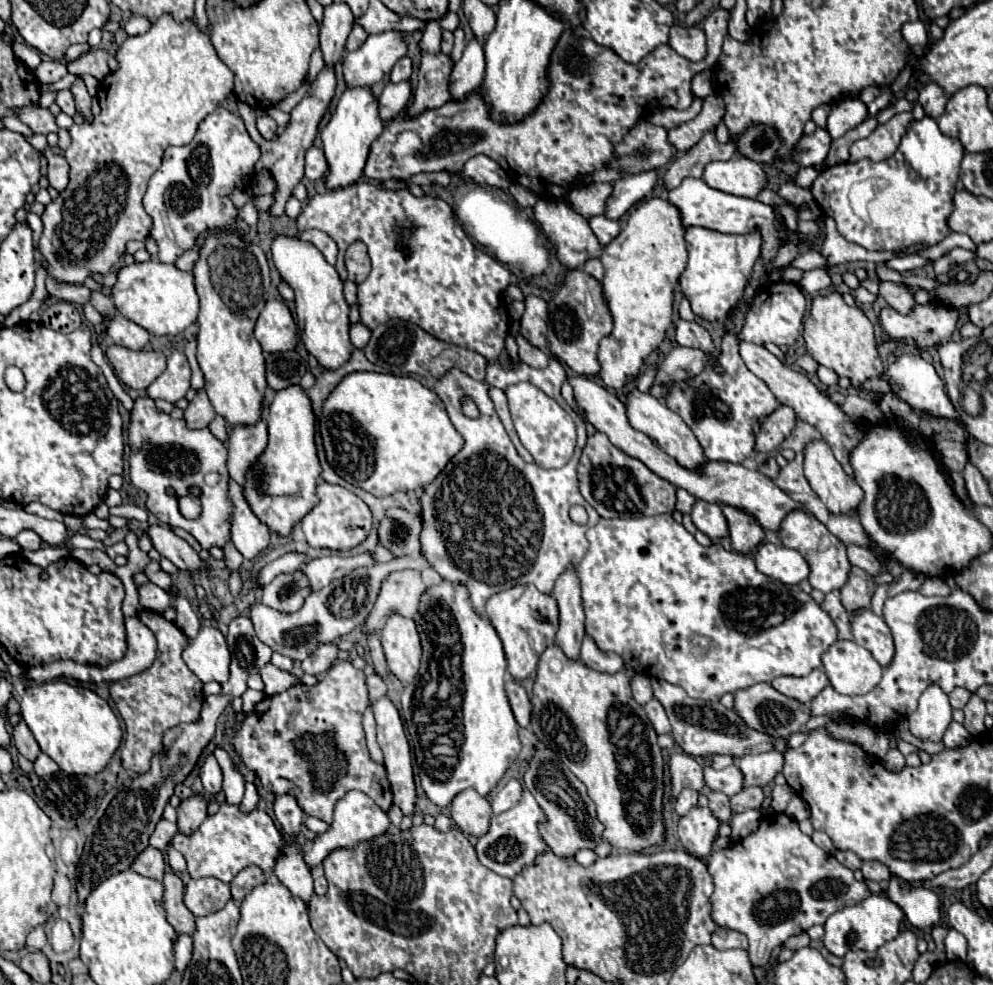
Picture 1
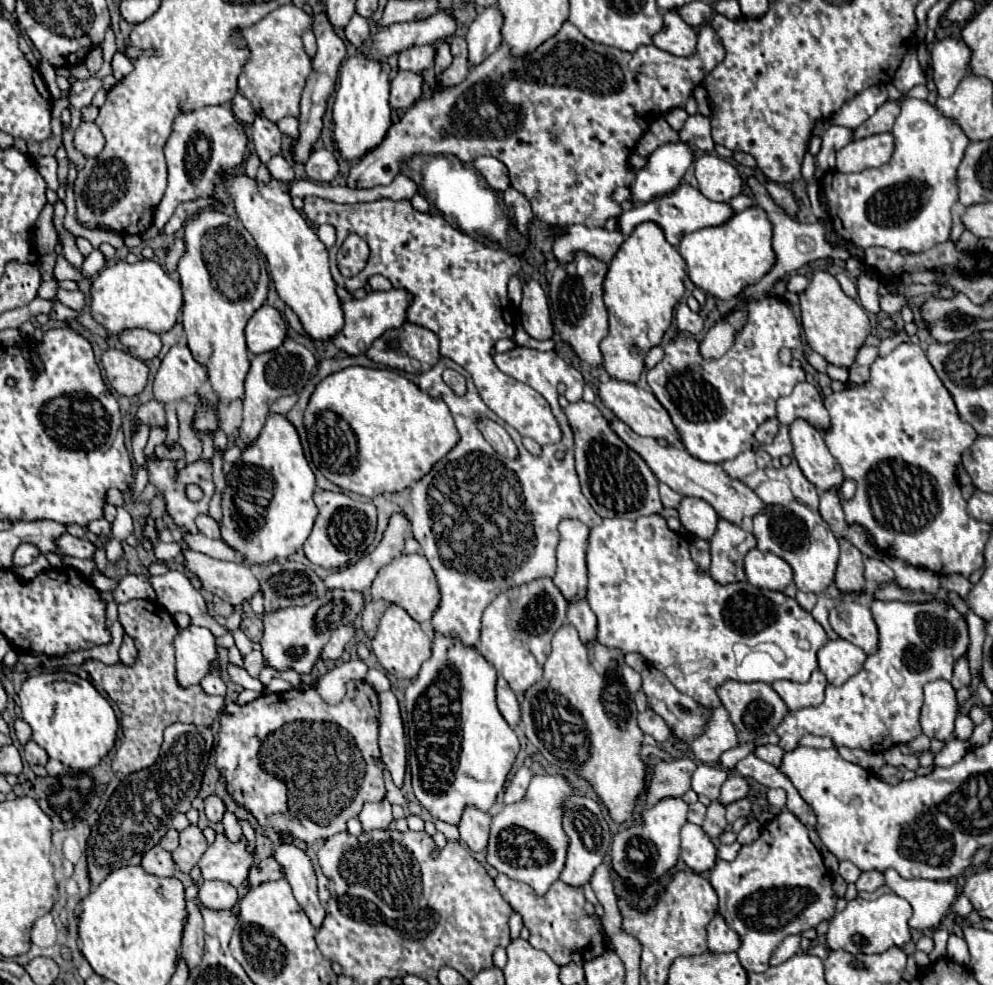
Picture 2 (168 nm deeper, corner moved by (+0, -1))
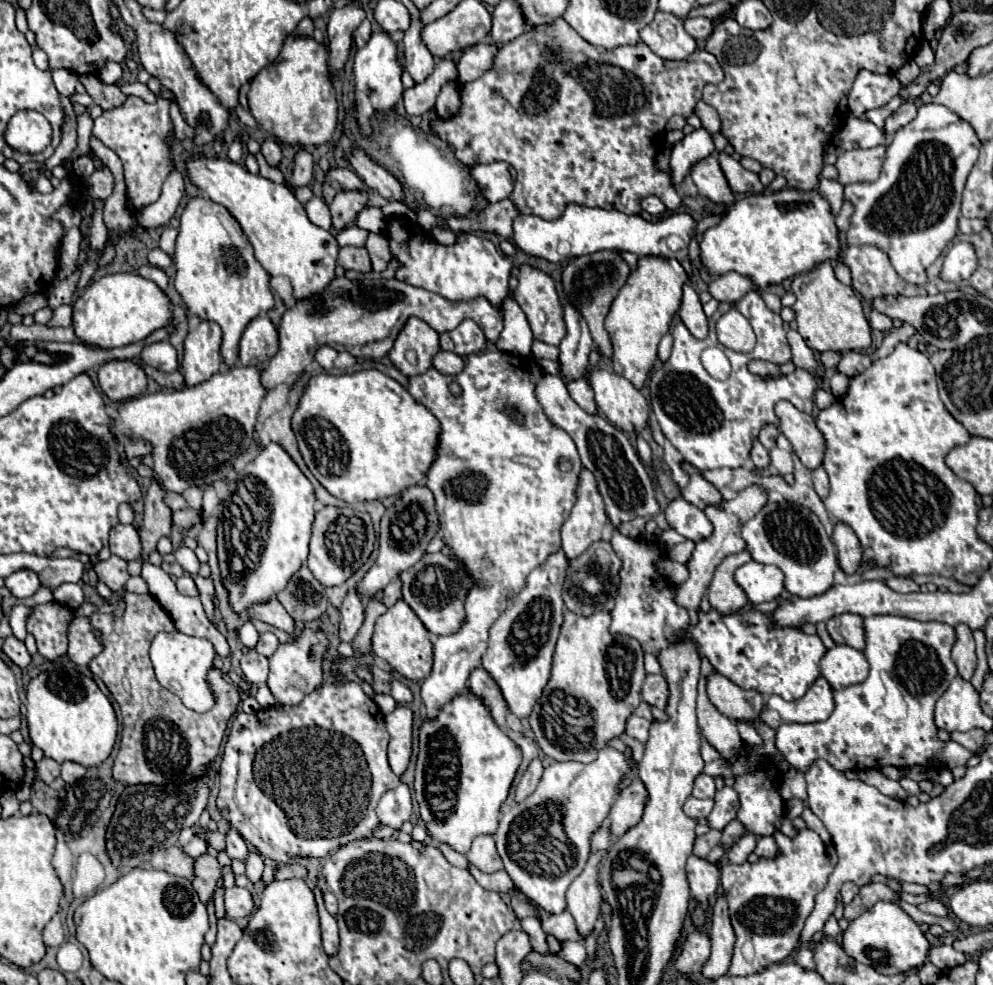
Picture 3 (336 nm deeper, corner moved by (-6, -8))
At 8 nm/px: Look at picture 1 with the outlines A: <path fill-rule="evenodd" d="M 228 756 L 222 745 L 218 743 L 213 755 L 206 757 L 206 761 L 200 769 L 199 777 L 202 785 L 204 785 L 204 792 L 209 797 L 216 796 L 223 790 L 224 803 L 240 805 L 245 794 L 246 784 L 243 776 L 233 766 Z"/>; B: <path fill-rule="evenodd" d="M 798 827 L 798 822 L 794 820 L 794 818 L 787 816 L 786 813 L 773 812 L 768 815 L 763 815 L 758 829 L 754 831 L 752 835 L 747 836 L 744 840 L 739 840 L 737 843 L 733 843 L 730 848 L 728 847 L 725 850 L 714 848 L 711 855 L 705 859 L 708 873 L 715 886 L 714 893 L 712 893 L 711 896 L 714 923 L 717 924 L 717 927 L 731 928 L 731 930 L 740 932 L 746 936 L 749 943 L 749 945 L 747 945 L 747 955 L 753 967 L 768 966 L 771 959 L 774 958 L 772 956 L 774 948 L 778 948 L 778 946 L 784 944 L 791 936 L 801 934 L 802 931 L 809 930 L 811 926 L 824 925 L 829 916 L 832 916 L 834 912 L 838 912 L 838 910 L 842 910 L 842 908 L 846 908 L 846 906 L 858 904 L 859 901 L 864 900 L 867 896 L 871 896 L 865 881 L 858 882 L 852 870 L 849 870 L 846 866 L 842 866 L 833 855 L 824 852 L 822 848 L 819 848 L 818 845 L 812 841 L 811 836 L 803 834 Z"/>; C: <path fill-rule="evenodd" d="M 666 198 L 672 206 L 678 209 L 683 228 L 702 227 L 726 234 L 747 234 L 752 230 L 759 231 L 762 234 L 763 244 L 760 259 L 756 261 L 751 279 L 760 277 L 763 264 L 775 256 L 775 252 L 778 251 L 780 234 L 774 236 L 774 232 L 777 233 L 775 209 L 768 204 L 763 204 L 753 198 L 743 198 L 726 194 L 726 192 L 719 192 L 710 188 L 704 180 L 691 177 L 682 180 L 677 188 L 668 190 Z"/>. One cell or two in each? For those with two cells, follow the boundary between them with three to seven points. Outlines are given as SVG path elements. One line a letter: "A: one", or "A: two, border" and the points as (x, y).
A: two, border (213, 754), (221, 770), (222, 789)
B: one
C: one

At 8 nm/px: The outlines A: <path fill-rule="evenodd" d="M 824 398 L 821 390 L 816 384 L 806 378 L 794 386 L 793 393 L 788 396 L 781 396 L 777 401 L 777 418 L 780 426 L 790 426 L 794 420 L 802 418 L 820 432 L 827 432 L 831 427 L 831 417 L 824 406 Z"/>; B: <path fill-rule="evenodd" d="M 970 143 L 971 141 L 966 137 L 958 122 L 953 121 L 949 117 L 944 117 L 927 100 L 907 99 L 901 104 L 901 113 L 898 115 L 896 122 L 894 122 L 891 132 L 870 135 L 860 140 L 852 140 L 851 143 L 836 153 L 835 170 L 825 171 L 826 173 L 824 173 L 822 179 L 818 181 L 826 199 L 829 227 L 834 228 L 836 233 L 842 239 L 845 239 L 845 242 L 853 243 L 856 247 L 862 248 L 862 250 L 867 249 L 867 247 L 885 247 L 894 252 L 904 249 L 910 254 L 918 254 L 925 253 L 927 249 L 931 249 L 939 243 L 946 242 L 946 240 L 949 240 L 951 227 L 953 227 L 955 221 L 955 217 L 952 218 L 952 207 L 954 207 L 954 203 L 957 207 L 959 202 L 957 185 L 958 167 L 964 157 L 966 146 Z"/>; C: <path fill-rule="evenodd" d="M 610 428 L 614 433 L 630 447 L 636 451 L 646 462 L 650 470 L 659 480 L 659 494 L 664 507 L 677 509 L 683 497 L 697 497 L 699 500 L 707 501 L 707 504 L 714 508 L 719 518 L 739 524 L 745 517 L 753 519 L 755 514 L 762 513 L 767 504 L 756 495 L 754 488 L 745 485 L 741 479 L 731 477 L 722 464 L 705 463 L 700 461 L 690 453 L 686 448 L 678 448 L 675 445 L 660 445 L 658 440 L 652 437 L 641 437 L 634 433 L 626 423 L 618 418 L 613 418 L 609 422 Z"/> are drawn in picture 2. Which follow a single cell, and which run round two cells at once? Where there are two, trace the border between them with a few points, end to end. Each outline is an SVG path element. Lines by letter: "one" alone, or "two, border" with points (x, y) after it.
A: one
B: two, border (891, 131), (894, 148), (891, 156), (884, 164), (855, 172), (835, 170)
C: two, border (659, 482), (667, 484), (683, 496)

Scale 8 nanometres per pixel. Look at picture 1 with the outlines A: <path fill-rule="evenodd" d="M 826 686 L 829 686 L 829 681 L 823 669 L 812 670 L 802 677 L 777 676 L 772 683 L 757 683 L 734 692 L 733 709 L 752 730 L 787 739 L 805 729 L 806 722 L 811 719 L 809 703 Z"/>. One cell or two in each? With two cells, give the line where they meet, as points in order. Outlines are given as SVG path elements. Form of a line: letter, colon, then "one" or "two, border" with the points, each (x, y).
A: two, border (771, 683), (772, 686), (785, 695), (808, 703)

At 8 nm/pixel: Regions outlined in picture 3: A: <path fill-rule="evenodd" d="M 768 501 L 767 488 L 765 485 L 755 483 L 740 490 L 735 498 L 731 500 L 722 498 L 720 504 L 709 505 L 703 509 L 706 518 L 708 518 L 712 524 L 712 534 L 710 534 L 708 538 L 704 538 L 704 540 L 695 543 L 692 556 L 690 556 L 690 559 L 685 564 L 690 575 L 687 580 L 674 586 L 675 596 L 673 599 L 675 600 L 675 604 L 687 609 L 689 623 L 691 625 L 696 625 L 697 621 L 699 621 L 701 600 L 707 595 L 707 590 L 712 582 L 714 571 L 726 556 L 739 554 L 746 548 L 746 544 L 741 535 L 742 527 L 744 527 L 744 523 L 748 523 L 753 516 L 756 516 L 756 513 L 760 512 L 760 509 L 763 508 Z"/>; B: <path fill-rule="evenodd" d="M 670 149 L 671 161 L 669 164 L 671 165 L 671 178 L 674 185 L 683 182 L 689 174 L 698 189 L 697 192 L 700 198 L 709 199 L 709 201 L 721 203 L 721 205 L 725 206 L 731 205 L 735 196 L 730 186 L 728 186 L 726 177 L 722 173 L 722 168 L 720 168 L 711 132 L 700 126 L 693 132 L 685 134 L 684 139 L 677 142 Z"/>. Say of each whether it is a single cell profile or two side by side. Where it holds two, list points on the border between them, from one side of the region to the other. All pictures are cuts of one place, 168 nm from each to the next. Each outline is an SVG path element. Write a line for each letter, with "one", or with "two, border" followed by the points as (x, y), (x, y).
A: one
B: two, border (715, 152), (700, 159), (689, 170), (689, 173)

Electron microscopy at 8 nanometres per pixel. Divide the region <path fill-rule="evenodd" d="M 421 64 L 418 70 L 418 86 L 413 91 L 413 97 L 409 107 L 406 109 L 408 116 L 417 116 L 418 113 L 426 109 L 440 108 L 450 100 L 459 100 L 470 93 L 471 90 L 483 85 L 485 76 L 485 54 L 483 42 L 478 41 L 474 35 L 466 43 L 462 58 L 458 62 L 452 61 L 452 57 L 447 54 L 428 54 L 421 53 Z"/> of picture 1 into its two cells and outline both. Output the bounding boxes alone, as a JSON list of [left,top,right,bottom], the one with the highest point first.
[[450,35,485,100],[406,53,455,116]]

